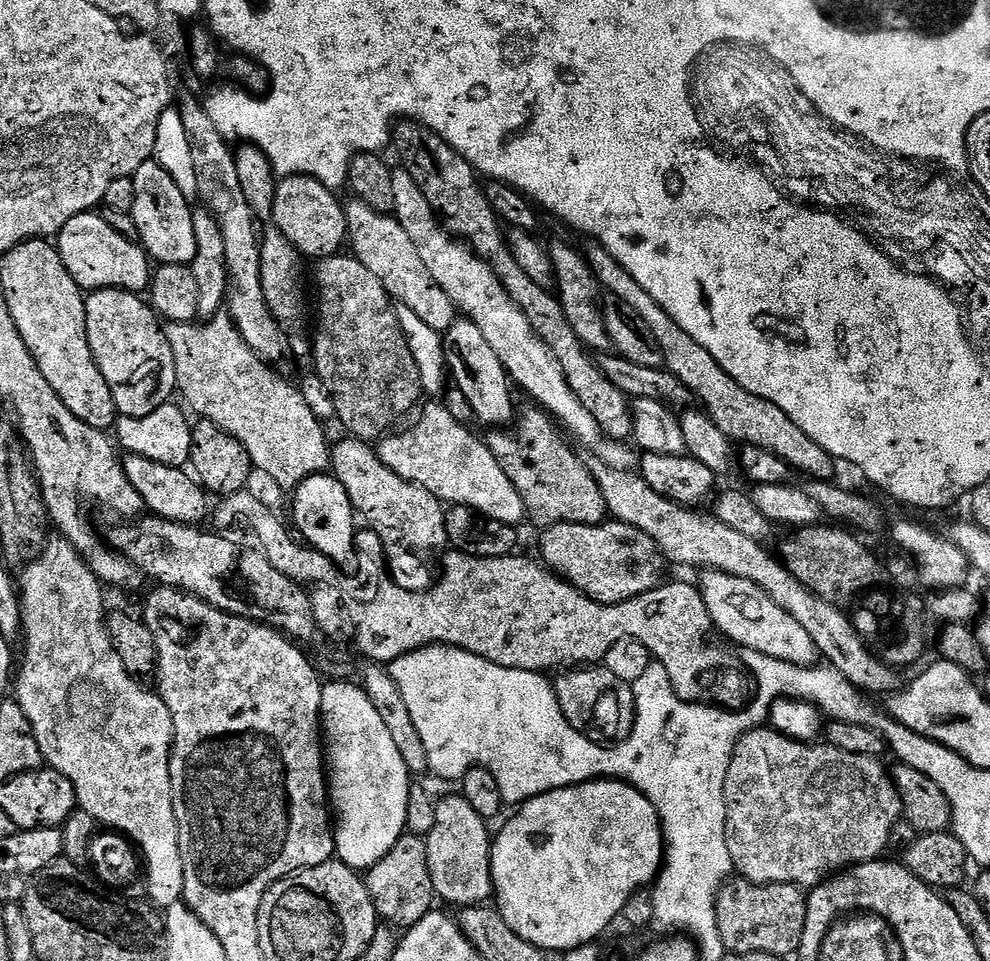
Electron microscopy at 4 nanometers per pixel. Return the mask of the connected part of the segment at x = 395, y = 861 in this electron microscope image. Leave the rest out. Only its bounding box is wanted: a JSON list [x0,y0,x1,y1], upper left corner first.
[366,836,436,930]

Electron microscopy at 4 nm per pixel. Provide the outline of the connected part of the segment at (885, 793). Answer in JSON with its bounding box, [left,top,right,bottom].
[724,726,903,890]

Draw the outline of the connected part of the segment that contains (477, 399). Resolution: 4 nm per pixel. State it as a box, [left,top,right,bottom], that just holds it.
[444,318,516,428]

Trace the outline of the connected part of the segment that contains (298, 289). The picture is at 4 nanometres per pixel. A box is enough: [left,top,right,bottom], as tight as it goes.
[233,143,314,360]

